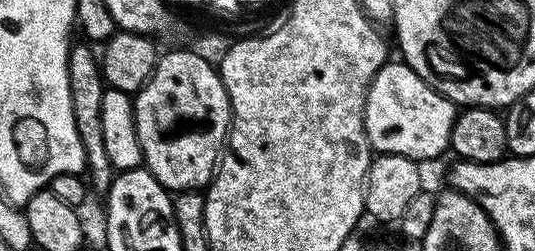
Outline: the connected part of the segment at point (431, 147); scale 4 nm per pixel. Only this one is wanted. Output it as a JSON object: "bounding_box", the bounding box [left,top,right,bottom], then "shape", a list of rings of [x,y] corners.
{"bounding_box":[364,62,458,162],"shape":[[[386,62],[376,71],[366,94],[364,125],[369,148],[376,154],[402,154],[417,162],[447,153],[458,115],[457,105],[427,84],[410,65],[392,63]]]}

